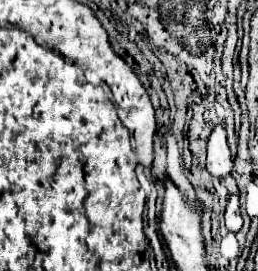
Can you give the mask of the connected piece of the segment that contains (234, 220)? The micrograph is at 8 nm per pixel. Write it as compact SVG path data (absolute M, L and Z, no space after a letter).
M232 195L228 199L226 211L224 211L224 221L226 221L226 229L236 233L242 227L242 213L240 213L240 201L238 195Z

